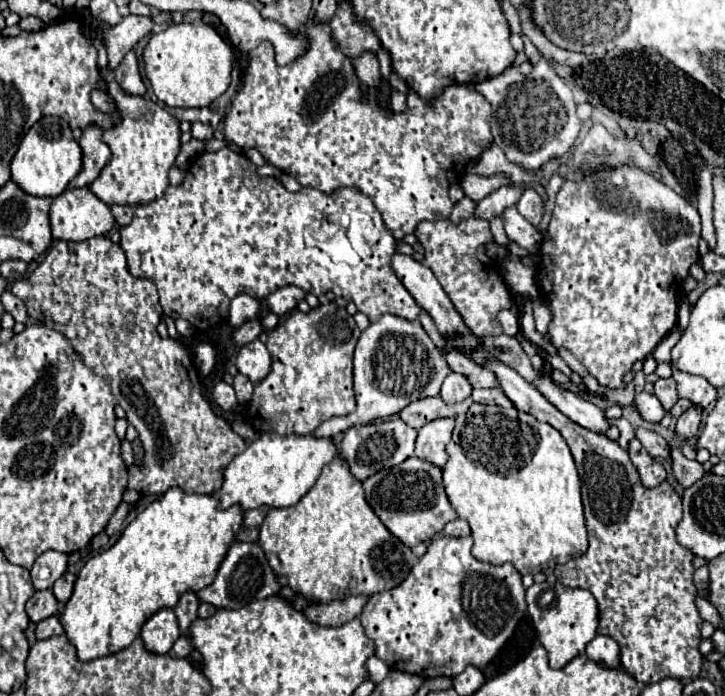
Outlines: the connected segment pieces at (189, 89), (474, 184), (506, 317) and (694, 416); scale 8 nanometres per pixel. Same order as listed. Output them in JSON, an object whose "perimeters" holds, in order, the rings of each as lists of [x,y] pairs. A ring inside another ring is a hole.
{"perimeters":[[[[175,23],[161,33],[153,33],[149,43],[143,49],[143,65],[145,75],[153,87],[153,93],[159,101],[169,107],[209,107],[231,83],[231,63],[233,51],[219,37],[219,33],[209,25],[193,25],[193,23]]],[[[505,173],[499,175],[491,175],[491,177],[479,177],[479,175],[465,175],[465,179],[461,181],[461,187],[465,191],[467,197],[471,197],[473,201],[481,201],[483,197],[487,197],[489,193],[493,193],[495,189],[509,185],[511,181],[507,181]]],[[[501,309],[499,311],[499,323],[501,323],[505,335],[513,335],[515,337],[519,333],[519,321],[509,309]]],[[[693,407],[693,409],[685,411],[685,413],[677,419],[675,433],[677,433],[681,439],[693,439],[693,437],[697,437],[699,425],[701,425],[701,409],[699,409],[699,407]]]]}

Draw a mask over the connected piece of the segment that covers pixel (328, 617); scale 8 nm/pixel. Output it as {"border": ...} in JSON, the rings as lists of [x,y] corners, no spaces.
{"border":[[[357,595],[357,597],[347,597],[343,601],[331,601],[325,605],[311,605],[303,613],[311,623],[323,627],[339,627],[359,617],[365,601],[367,601],[365,595]]]}

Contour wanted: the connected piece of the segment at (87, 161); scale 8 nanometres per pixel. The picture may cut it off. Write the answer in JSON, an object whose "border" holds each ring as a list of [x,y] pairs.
{"border":[[[89,125],[81,139],[79,139],[79,145],[83,149],[83,169],[81,173],[69,183],[67,189],[75,189],[75,187],[85,187],[85,185],[91,185],[97,175],[101,173],[101,169],[109,163],[111,159],[111,151],[109,147],[101,141],[101,135],[103,135],[103,129],[97,127],[97,125]]]}

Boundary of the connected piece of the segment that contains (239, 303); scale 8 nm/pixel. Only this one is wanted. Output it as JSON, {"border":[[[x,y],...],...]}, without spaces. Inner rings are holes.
{"border":[[[241,293],[237,295],[233,301],[231,301],[231,307],[229,307],[229,323],[233,327],[241,327],[243,323],[247,323],[249,319],[257,317],[259,313],[259,301]]]}

